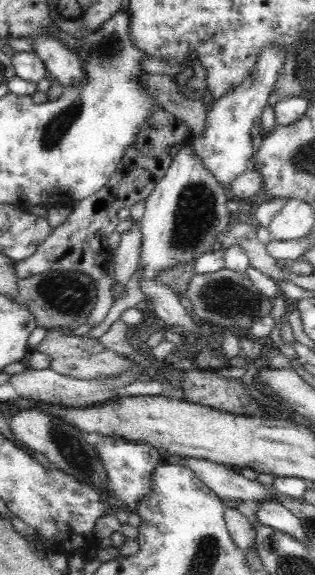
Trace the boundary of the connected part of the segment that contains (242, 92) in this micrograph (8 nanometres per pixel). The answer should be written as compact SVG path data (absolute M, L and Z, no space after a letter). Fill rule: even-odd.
M267 46L249 76L225 96L211 102L206 109L203 132L191 139L193 154L204 163L230 197L231 183L247 171L247 162L255 159L257 142L251 138L251 128L268 105L267 98L284 66L285 58L286 54L278 46Z

